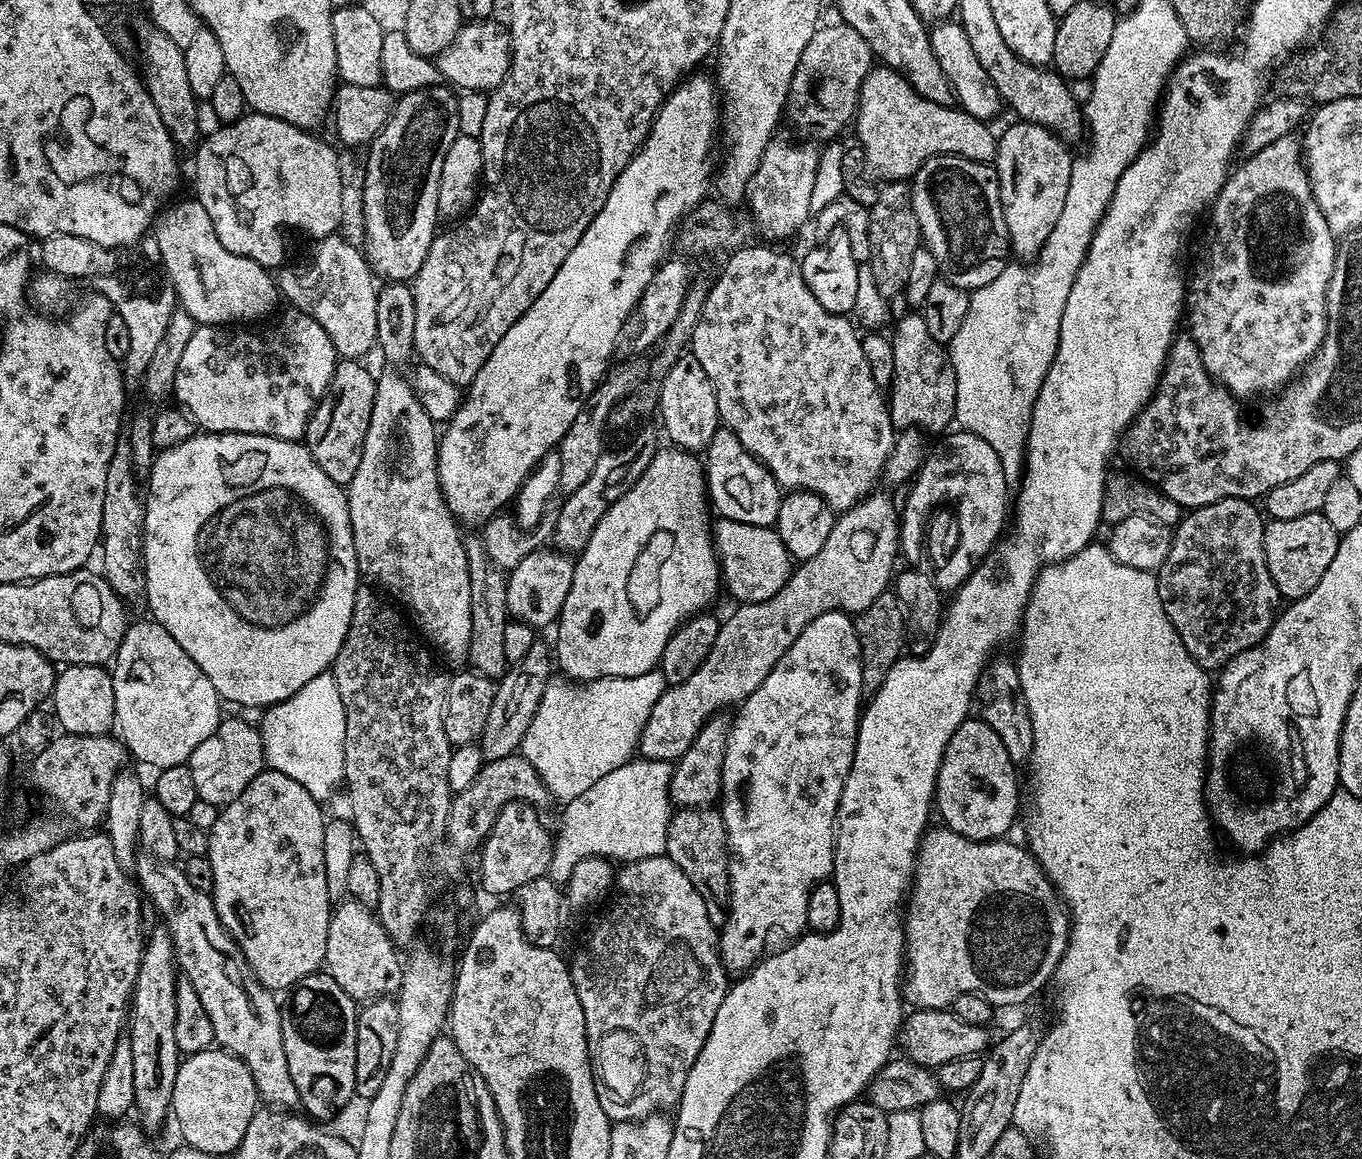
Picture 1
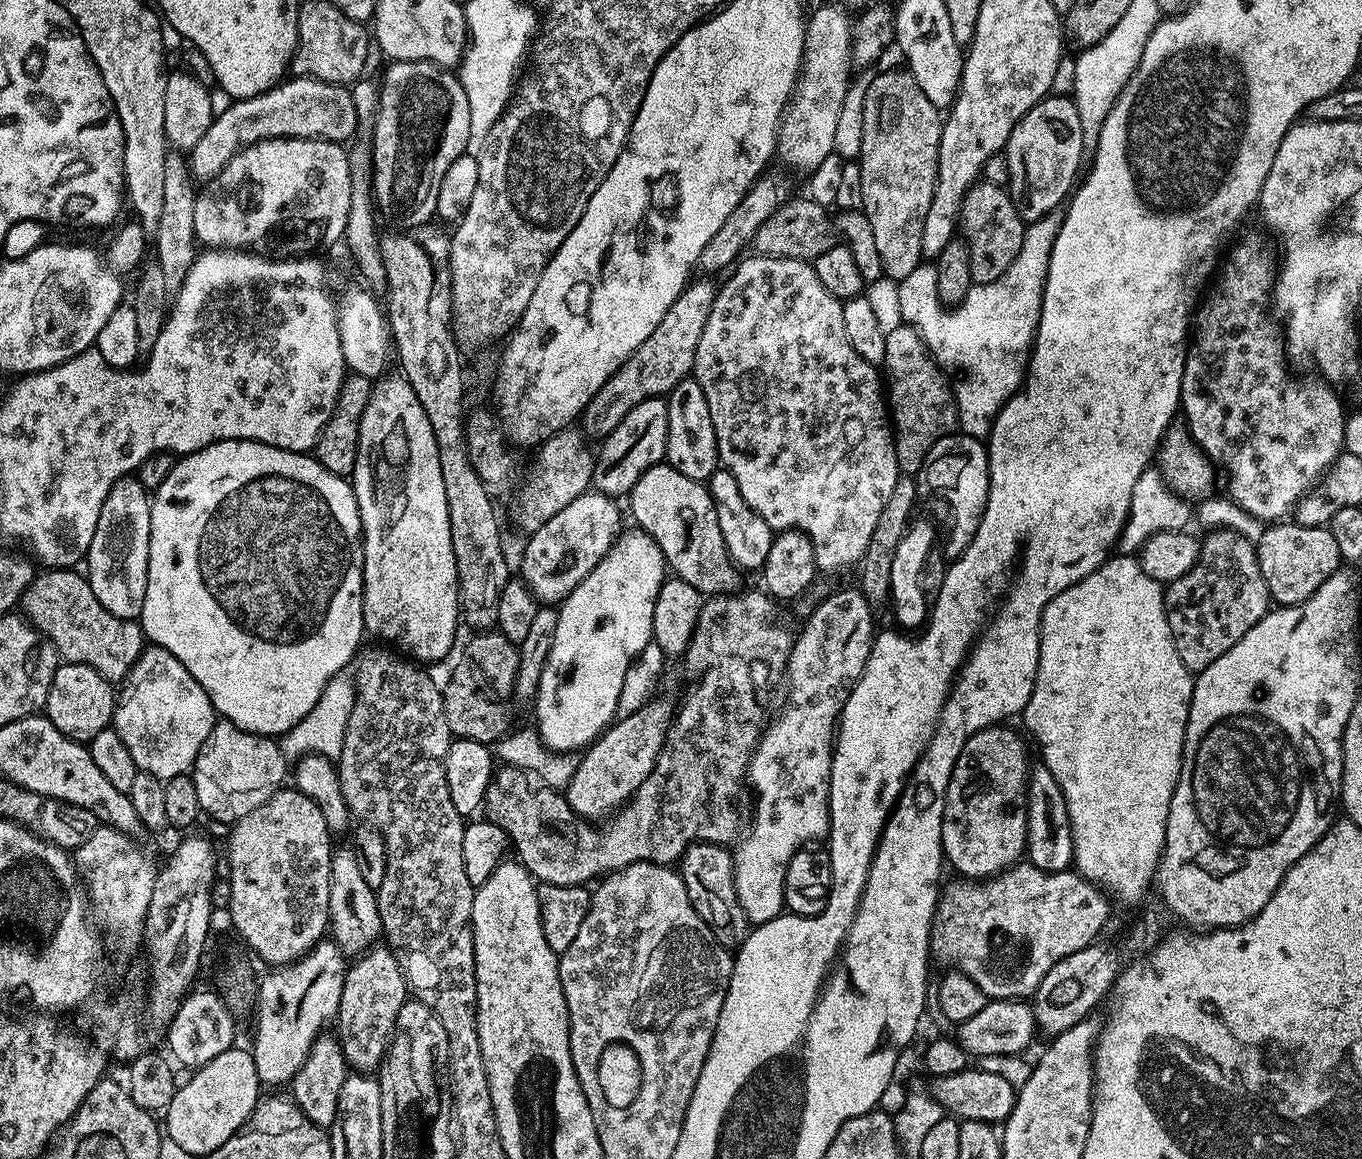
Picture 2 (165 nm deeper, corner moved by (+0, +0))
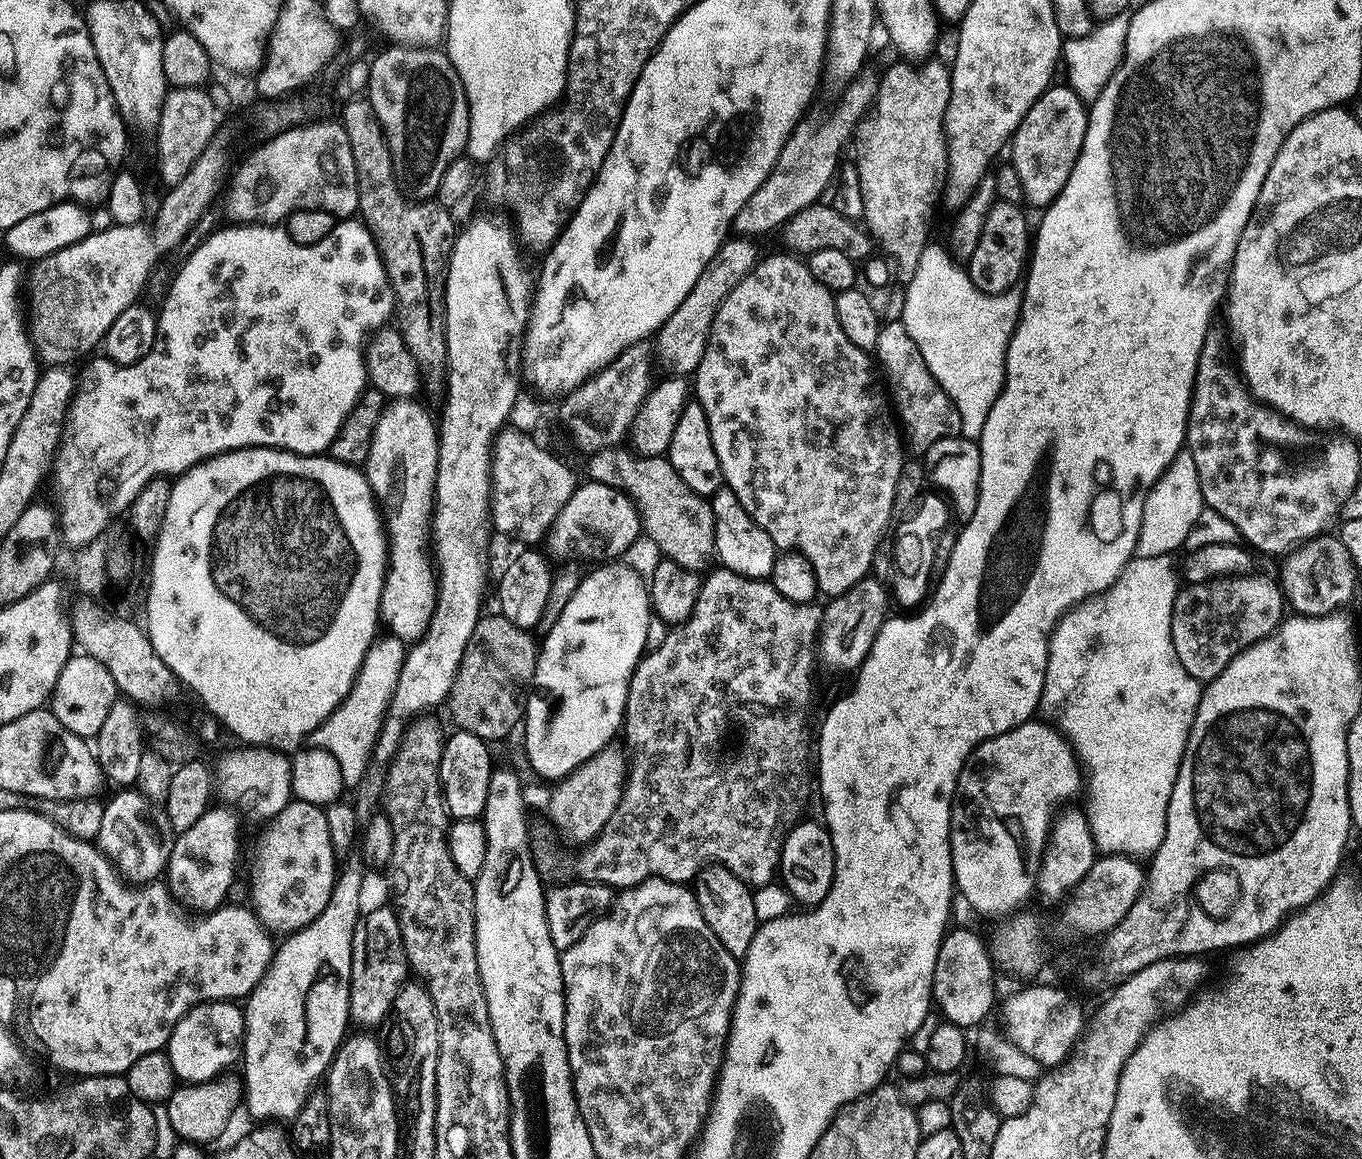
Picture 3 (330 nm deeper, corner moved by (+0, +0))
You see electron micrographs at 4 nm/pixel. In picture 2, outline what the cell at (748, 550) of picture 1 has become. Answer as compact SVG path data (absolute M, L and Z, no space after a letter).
M661 462L650 466L632 488L632 516L635 523L662 550L664 563L679 579L690 582L705 597L732 594L741 587L741 569L724 544L718 526L716 501L701 481L686 478L674 466Z

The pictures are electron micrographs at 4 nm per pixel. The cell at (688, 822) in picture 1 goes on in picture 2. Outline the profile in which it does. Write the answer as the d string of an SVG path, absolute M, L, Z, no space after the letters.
M689 844L678 861L678 871L684 880L694 910L712 927L714 938L724 948L739 949L748 937L750 925L742 906L736 901L736 876L732 872L733 853L723 844Z

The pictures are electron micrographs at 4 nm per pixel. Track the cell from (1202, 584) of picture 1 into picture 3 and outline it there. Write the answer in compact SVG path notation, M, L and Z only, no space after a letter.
M1252 575L1188 584L1177 591L1172 611L1172 641L1178 662L1196 680L1207 682L1222 674L1237 654L1267 639L1285 619L1286 596L1279 583Z

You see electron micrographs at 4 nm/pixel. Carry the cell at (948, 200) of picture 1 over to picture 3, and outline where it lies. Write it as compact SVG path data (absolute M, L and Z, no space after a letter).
M997 199L990 214L986 216L986 226L982 226L978 246L966 261L970 282L974 282L978 290L998 296L1001 292L1015 289L1021 283L1030 260L1030 228L1028 232L1028 220L1024 217L1024 210L1019 204Z

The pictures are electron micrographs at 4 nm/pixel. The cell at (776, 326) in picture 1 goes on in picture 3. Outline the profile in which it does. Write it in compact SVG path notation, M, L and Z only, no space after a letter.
M792 254L787 255L761 259L722 302L710 328L710 338L702 354L702 362L694 373L694 396L702 406L706 422L710 426L710 438L718 454L723 483L732 489L745 510L752 514L753 522L762 526L766 534L770 534L777 549L795 550L808 560L816 575L817 589L823 595L825 592L825 597L831 598L841 596L846 590L850 590L850 586L872 572L872 559L876 549L881 547L883 540L880 539L884 536L884 527L888 520L893 519L894 486L898 486L898 474L906 459L906 448L902 443L902 429L894 415L893 405L882 384L880 389L880 384L876 381L877 369L874 367L873 357L850 342L839 326L835 295L829 288L822 286L822 282L818 282L814 274L810 274L803 259Z

